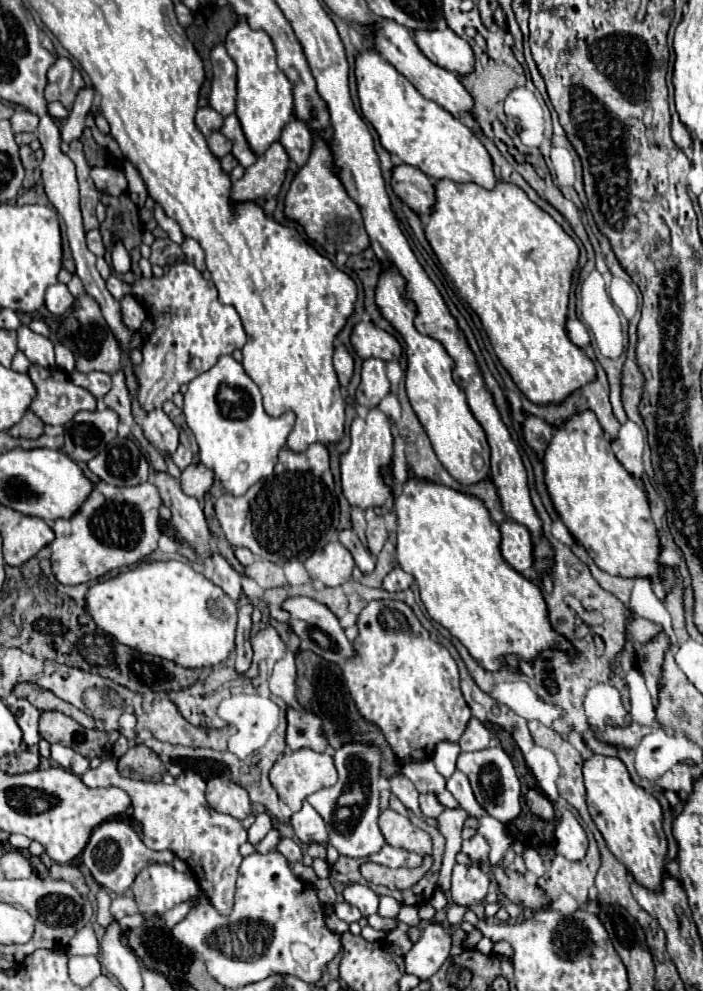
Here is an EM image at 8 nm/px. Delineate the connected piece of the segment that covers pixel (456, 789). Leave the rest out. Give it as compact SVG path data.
M456 770L448 780L446 780L446 790L458 800L460 808L464 808L468 814L474 816L486 816L486 810L482 810L482 806L478 806L474 792L470 788L470 782L466 778L466 774L462 774L460 770Z

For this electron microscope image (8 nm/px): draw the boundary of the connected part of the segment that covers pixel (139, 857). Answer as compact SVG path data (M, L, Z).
M118 820L102 822L94 830L94 834L90 836L90 840L88 840L88 844L82 852L82 862L88 866L94 880L114 894L124 894L132 886L134 878L146 866L150 866L150 864L170 864L172 860L174 860L174 854L170 850L154 852L154 850L146 848L144 842L138 838L138 834L128 824L118 822Z

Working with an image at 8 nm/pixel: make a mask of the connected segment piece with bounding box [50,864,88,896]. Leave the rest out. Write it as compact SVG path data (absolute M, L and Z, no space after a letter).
M52 864L50 876L56 880L66 880L70 882L82 896L88 894L88 884L84 880L84 874L74 866L74 864Z

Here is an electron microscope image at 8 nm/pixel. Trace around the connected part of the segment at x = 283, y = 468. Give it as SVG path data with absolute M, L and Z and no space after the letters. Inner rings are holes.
M310 444L304 452L282 448L274 474L256 482L246 494L222 494L216 500L216 518L232 546L248 548L252 554L284 564L294 558L308 558L316 550L336 540L340 508L334 496L330 456L324 444ZM260 536L260 542L258 542ZM282 542L282 546L280 546ZM282 548L282 550L280 550Z

